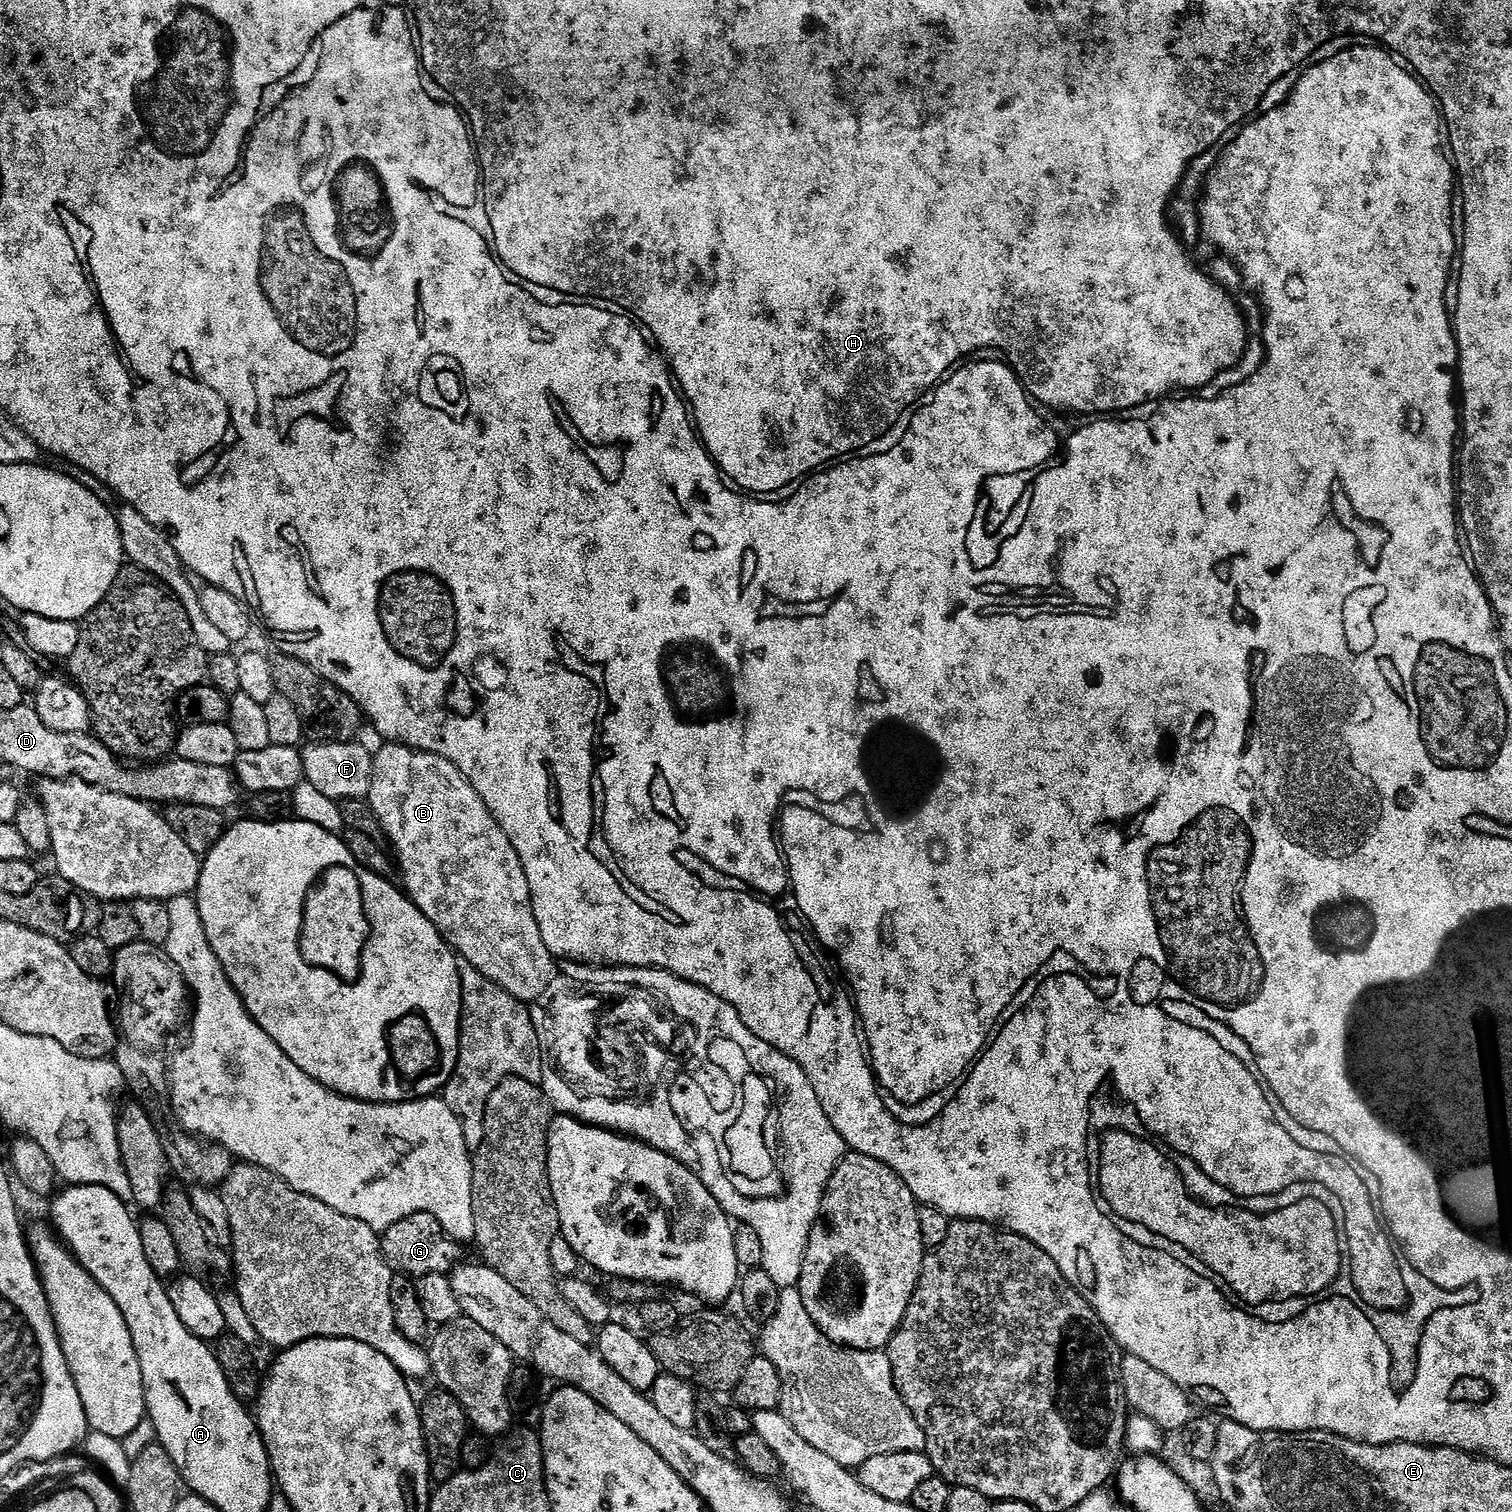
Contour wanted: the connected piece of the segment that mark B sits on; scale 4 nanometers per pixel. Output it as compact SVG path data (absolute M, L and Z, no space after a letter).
M388 742L383 746L385 748L380 753L377 751L372 761L372 784L368 788L366 800L367 803L372 803L373 814L376 815L377 822L384 827L384 832L388 835L389 842L392 843L393 849L391 848L391 851L394 853L398 872L400 868L401 874L404 875L403 891L408 899L416 903L418 910L422 910L425 918L440 931L440 935L444 937L445 941L455 951L456 948L460 951L459 959L463 963L474 966L483 976L490 978L490 982L502 986L502 990L506 990L514 998L525 1002L533 1002L532 1000L538 999L547 990L548 983L551 982L552 975L556 972L557 961L552 953L546 950L542 938L536 933L538 924L532 914L532 895L526 882L526 874L522 870L522 862L518 858L514 846L506 838L506 834L498 826L498 822L492 817L488 807L482 802L480 795L473 790L470 782L449 760L429 752L417 752L415 748L405 748L403 744L395 742Z

